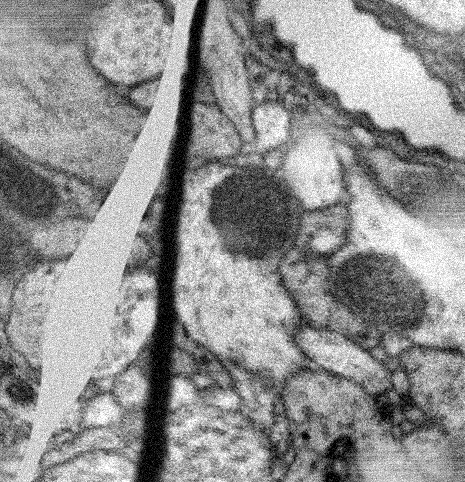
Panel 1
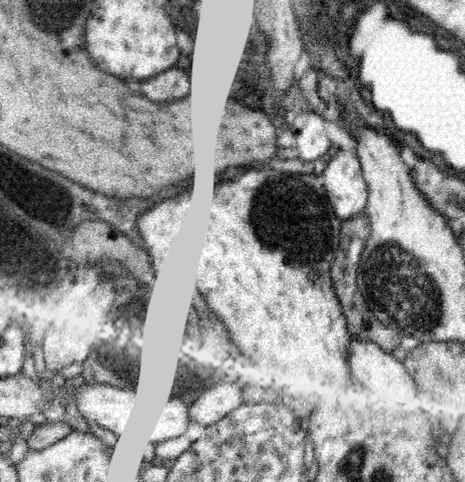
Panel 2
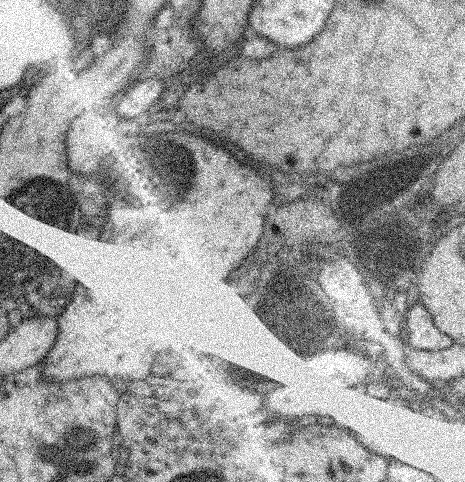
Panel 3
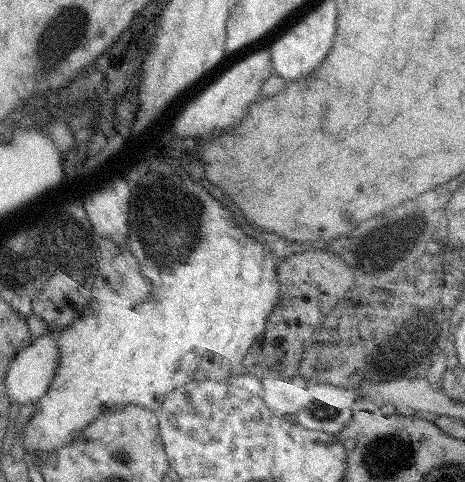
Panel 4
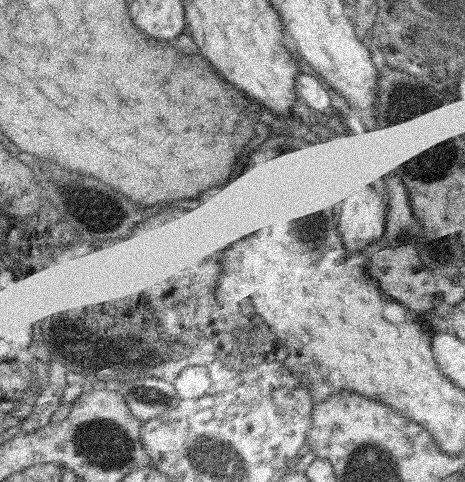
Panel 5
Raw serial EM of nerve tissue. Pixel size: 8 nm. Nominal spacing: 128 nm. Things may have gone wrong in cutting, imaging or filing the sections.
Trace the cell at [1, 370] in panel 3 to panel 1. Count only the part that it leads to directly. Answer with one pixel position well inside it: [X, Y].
[333, 353]

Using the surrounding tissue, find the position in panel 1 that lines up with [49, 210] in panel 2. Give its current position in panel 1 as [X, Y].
[45, 216]

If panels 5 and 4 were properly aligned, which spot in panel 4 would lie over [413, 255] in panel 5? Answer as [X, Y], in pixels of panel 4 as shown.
[88, 274]

